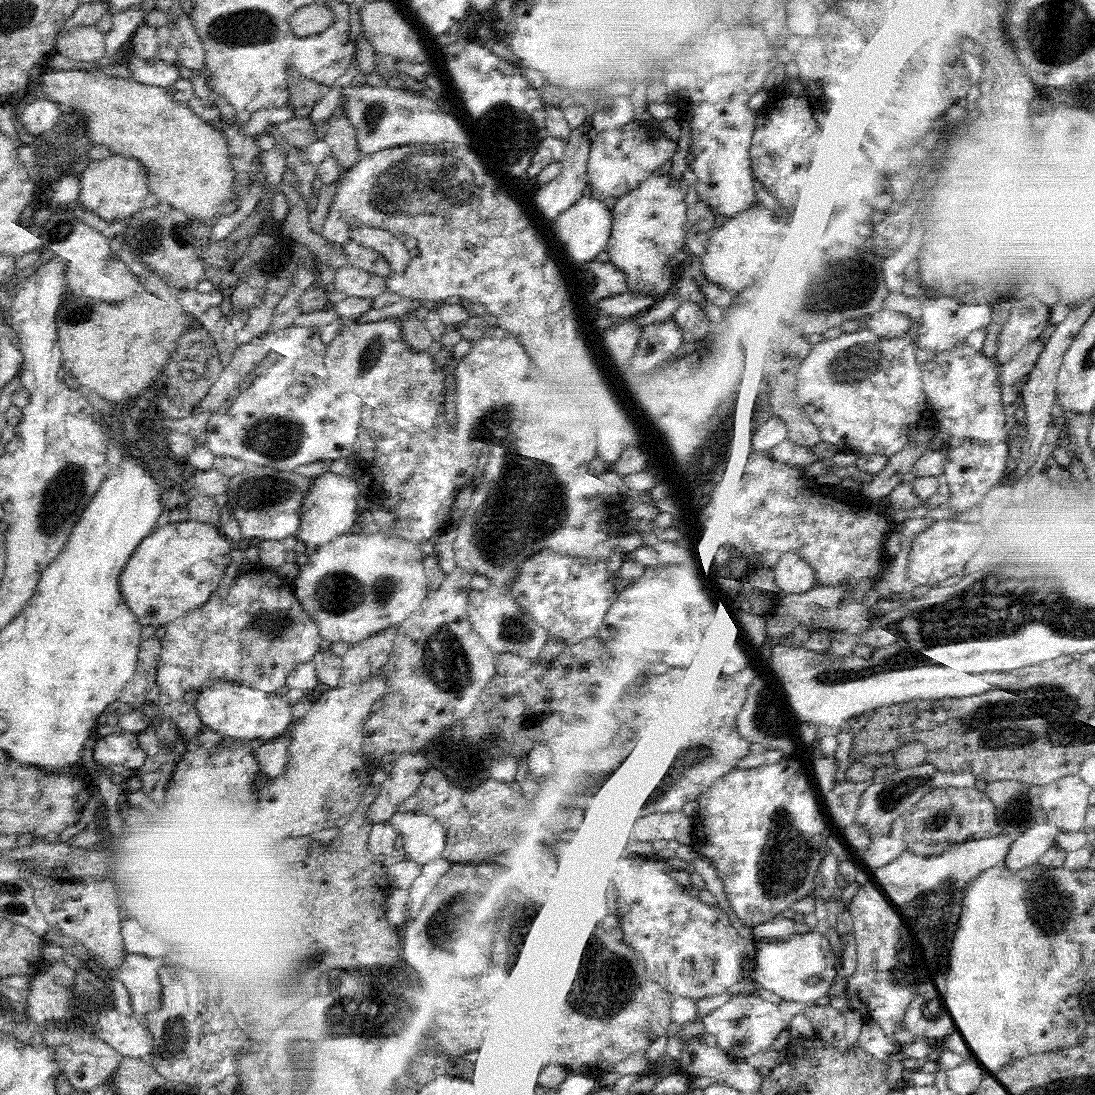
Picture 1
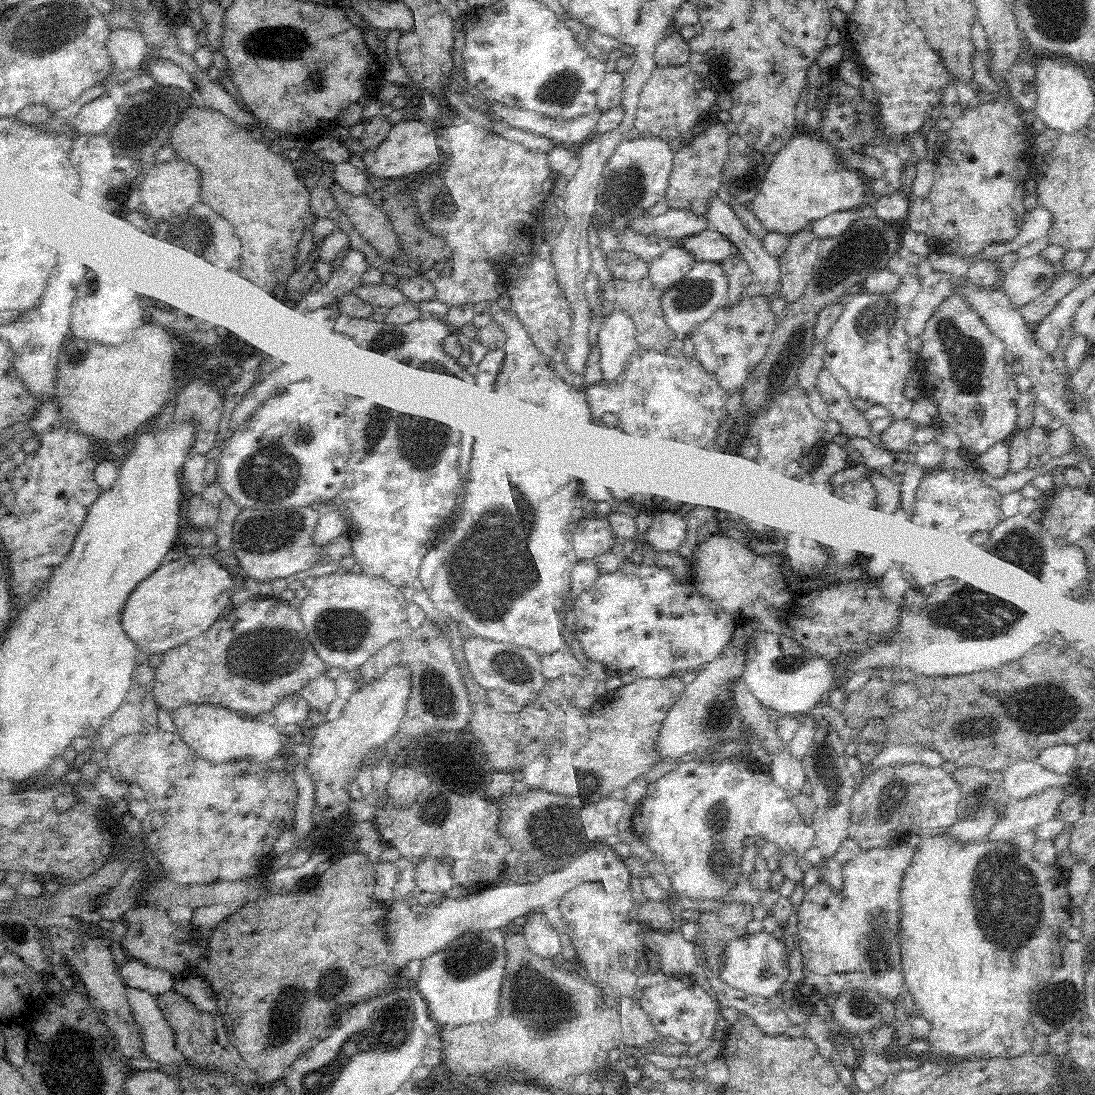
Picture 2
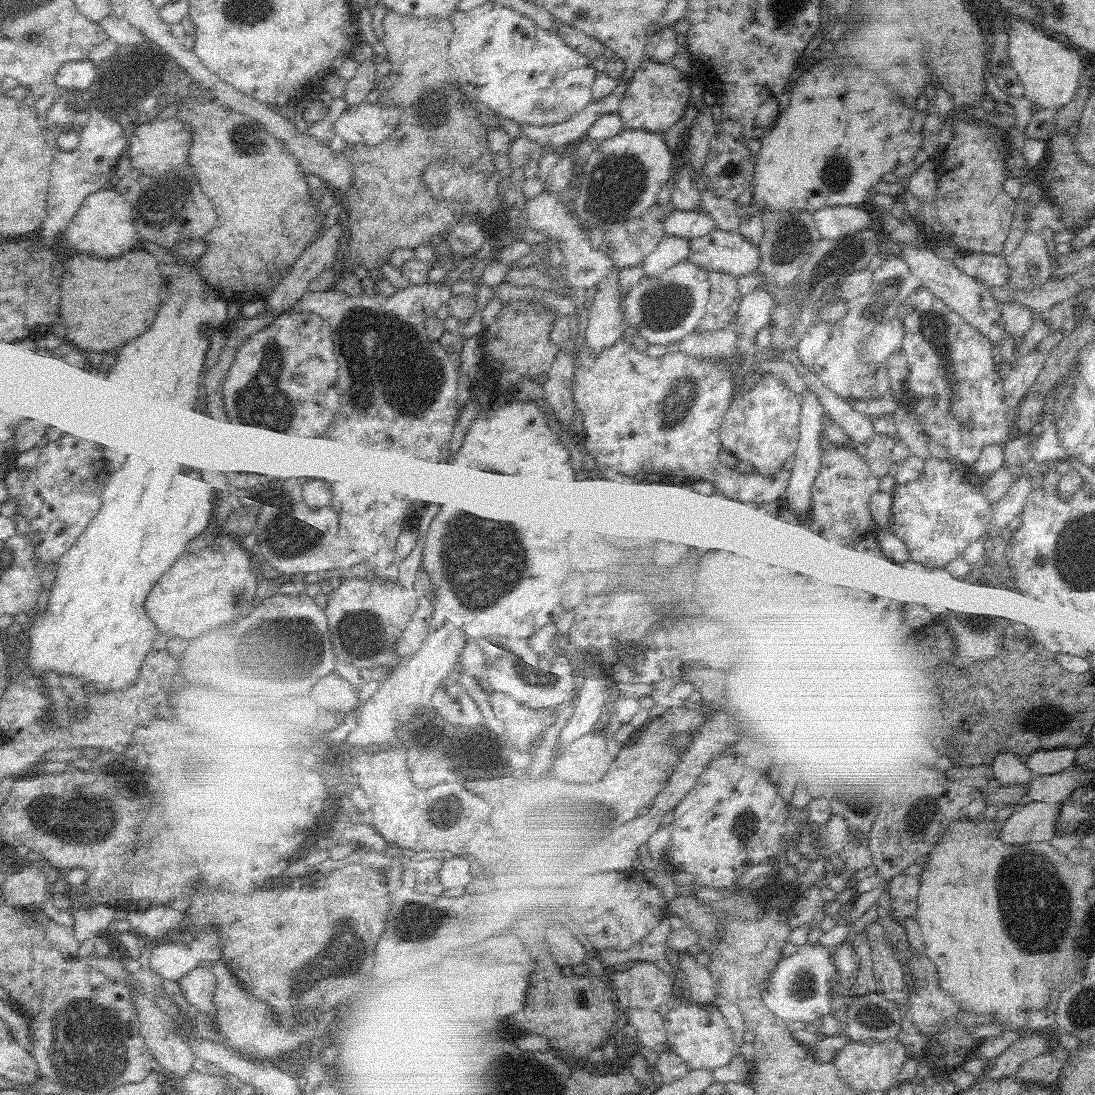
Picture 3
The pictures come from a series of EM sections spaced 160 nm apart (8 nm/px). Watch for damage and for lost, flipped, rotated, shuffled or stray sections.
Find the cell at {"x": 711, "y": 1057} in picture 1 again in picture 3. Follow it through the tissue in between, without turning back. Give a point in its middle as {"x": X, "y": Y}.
{"x": 650, "y": 1024}

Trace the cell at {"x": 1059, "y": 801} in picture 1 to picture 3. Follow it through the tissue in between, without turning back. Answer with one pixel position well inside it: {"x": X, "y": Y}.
{"x": 1010, "y": 769}

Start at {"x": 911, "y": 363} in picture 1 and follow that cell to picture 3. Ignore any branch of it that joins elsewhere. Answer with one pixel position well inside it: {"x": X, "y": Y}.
{"x": 839, "y": 366}

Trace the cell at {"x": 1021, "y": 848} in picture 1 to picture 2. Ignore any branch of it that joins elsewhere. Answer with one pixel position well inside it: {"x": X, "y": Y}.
{"x": 1028, "y": 814}

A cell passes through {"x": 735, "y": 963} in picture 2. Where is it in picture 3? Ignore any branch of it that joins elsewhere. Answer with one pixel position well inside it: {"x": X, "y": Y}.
{"x": 801, "y": 989}

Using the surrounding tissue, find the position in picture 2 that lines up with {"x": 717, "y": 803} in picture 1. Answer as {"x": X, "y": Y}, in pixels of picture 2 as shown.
{"x": 654, "y": 802}

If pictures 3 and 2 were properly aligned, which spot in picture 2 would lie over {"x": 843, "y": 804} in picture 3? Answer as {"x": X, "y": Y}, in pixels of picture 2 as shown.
{"x": 816, "y": 785}

